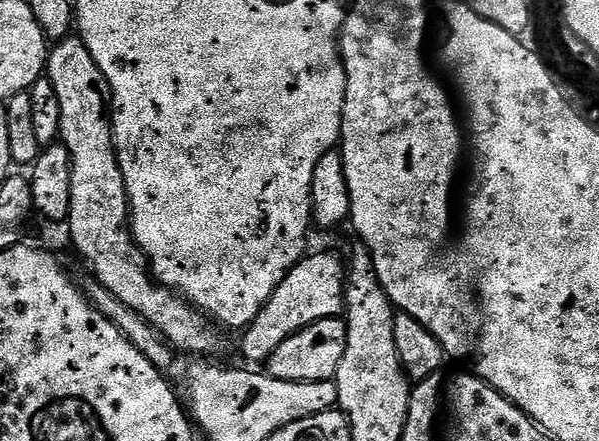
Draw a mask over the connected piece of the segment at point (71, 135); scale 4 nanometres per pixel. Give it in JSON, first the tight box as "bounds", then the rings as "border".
{"bounds":[47,37,218,357],"border":[[[66,37],[56,44],[57,47],[47,55],[47,77],[55,87],[59,97],[59,117],[61,118],[60,146],[69,155],[71,165],[71,209],[67,220],[69,235],[77,246],[77,251],[89,262],[93,270],[92,278],[103,284],[109,292],[141,315],[149,324],[163,336],[165,342],[177,353],[188,353],[194,357],[205,357],[217,347],[218,328],[213,326],[200,312],[177,295],[176,292],[163,288],[147,268],[147,260],[137,249],[131,234],[131,212],[125,197],[125,178],[117,163],[117,151],[113,147],[113,125],[110,112],[107,110],[109,86],[95,65],[95,57],[87,49],[80,37]]]}

